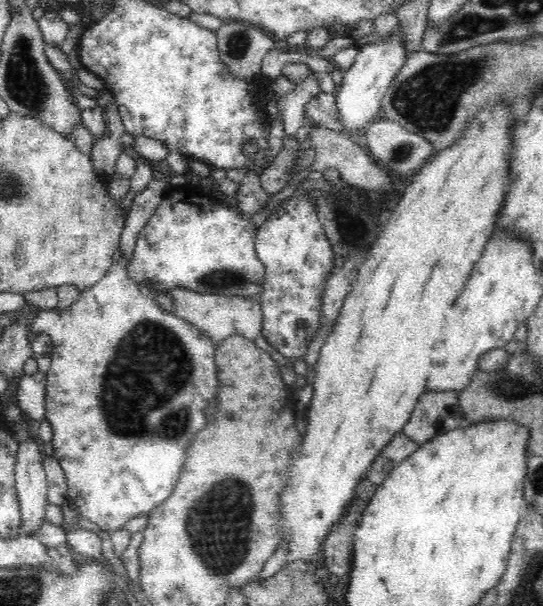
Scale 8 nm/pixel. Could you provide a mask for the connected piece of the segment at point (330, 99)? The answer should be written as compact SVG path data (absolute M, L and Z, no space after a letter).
M321 92L307 100L304 105L304 121L312 123L321 129L327 129L346 134L348 131L339 116L336 96L332 93Z

